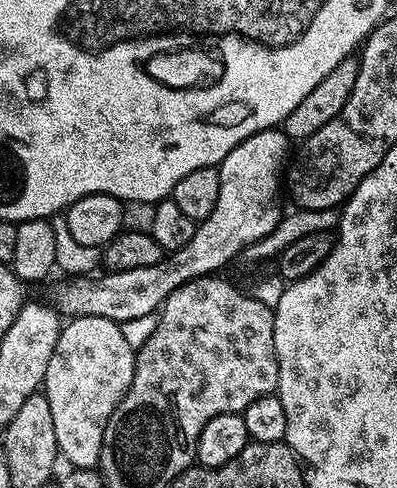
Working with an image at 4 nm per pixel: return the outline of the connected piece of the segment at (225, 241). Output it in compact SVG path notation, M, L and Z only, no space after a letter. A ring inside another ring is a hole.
M281 128L265 129L248 139L244 139L223 159L222 164L217 166L220 175L220 199L216 199L216 207L212 215L208 215L206 221L197 222L196 235L180 251L169 254L168 259L156 263L152 267L136 267L136 271L120 271L119 273L107 272L98 282L94 279L78 279L68 283L58 293L57 308L67 318L80 316L103 316L119 323L128 319L140 319L140 315L149 313L157 314L162 304L184 283L188 283L197 277L209 277L222 271L222 268L230 260L241 258L242 253L249 245L264 239L276 227L276 223L284 215L284 209L278 206L278 188L284 185L284 170L287 168L286 152L292 148L292 142ZM74 293L82 293L82 309L74 309Z

